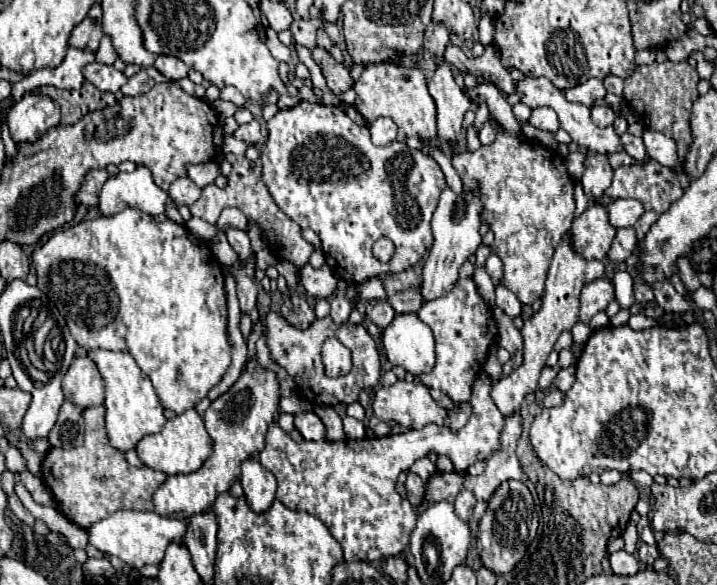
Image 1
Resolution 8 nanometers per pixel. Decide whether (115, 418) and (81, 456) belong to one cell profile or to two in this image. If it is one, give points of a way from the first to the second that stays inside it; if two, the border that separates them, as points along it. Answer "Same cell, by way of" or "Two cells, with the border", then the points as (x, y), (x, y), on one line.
Two cells, with the border (104, 404), (105, 428), (107, 431), (107, 436), (110, 445), (114, 447), (114, 449), (118, 449), (118, 451), (121, 451), (123, 454), (125, 454)

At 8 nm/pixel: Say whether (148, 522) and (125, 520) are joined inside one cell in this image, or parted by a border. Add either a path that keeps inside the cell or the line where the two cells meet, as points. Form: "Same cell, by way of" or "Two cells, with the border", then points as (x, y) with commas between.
Same cell, by way of (136, 520)

